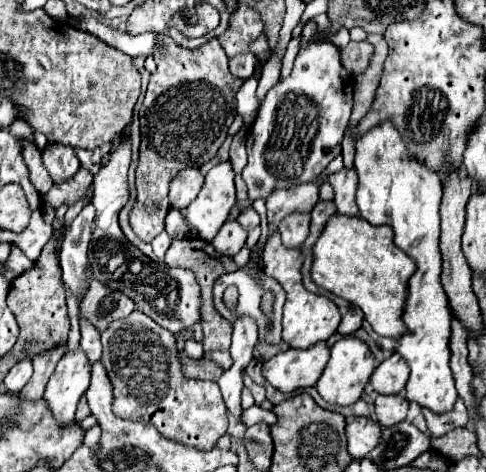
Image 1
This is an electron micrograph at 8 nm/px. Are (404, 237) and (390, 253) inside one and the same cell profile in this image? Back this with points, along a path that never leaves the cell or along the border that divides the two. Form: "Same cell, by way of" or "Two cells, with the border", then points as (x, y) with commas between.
Two cells, with the border (366, 221), (376, 226), (390, 225), (394, 233), (394, 243), (403, 249), (417, 264), (417, 271), (411, 277), (408, 289)

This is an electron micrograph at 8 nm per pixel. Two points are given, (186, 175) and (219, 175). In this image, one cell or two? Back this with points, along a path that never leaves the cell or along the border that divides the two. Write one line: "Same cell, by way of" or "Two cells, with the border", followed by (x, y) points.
Two cells, with the border (184, 212), (184, 210), (197, 198), (197, 195), (199, 194), (201, 187), (203, 187), (204, 176)

